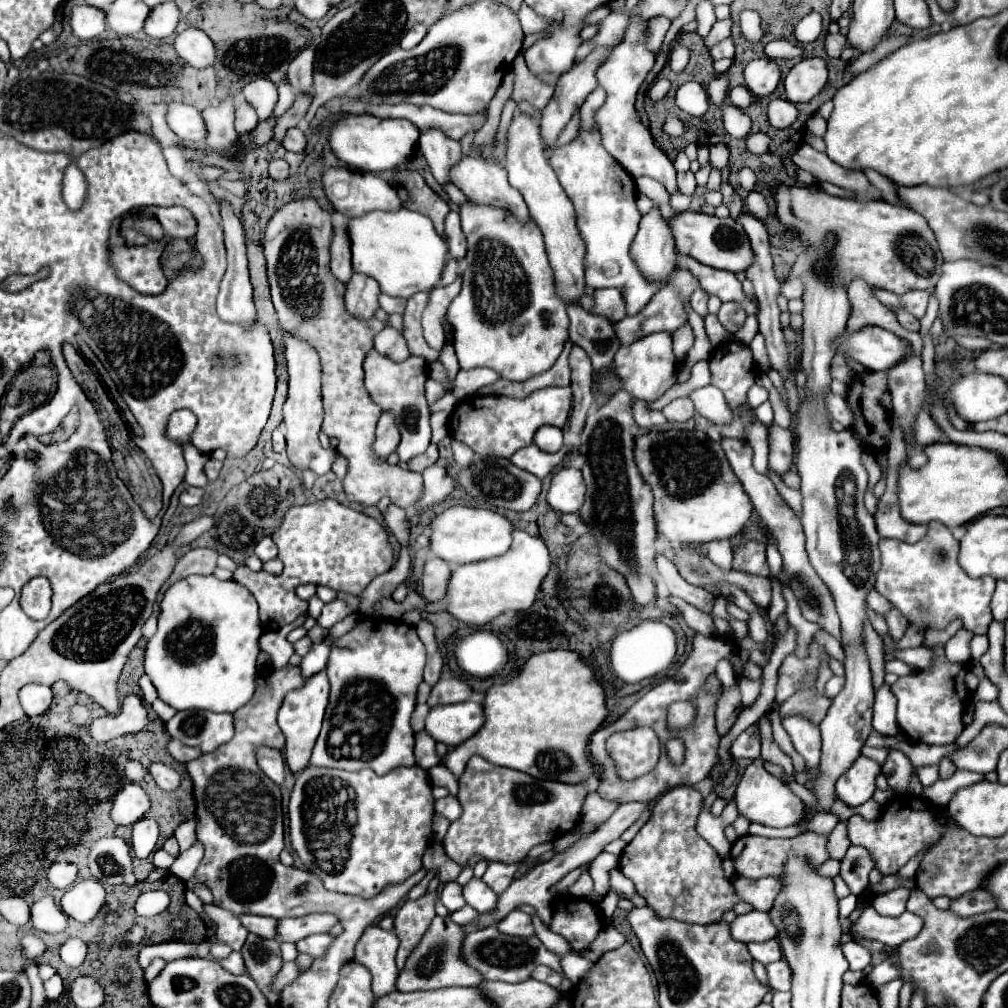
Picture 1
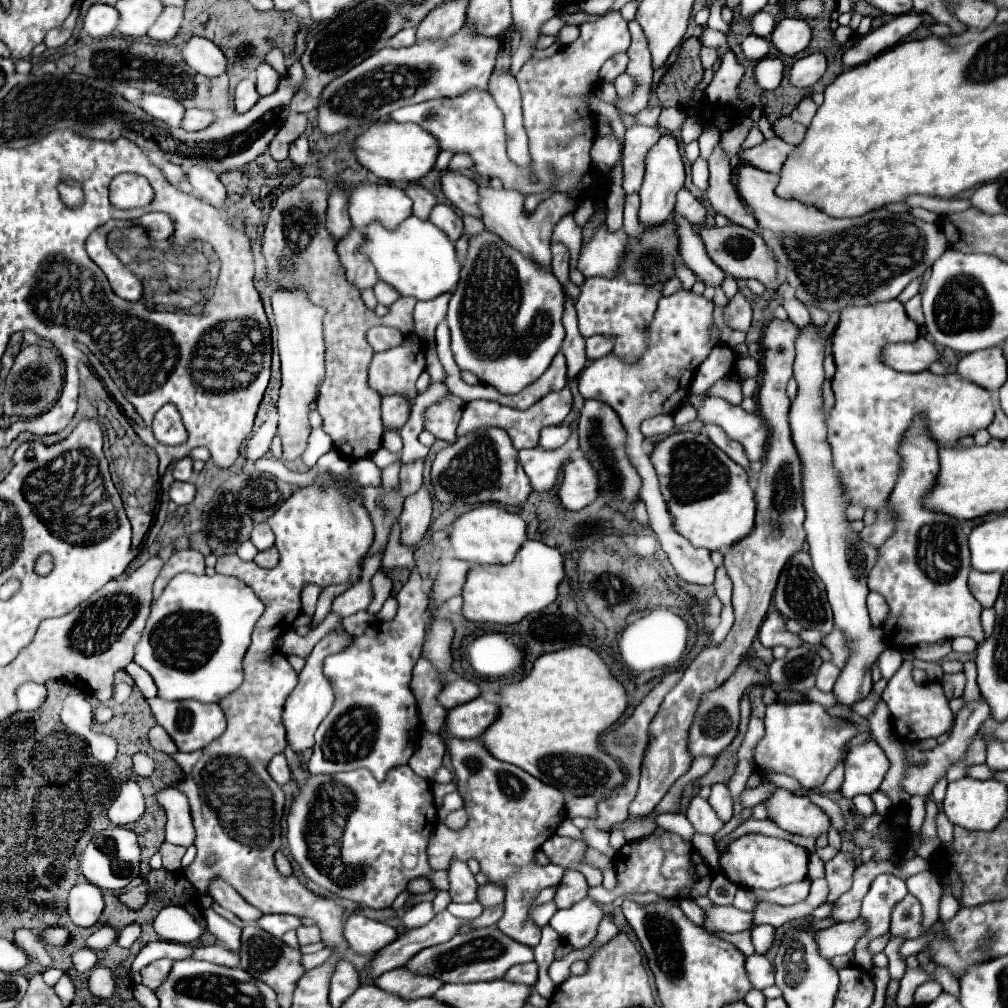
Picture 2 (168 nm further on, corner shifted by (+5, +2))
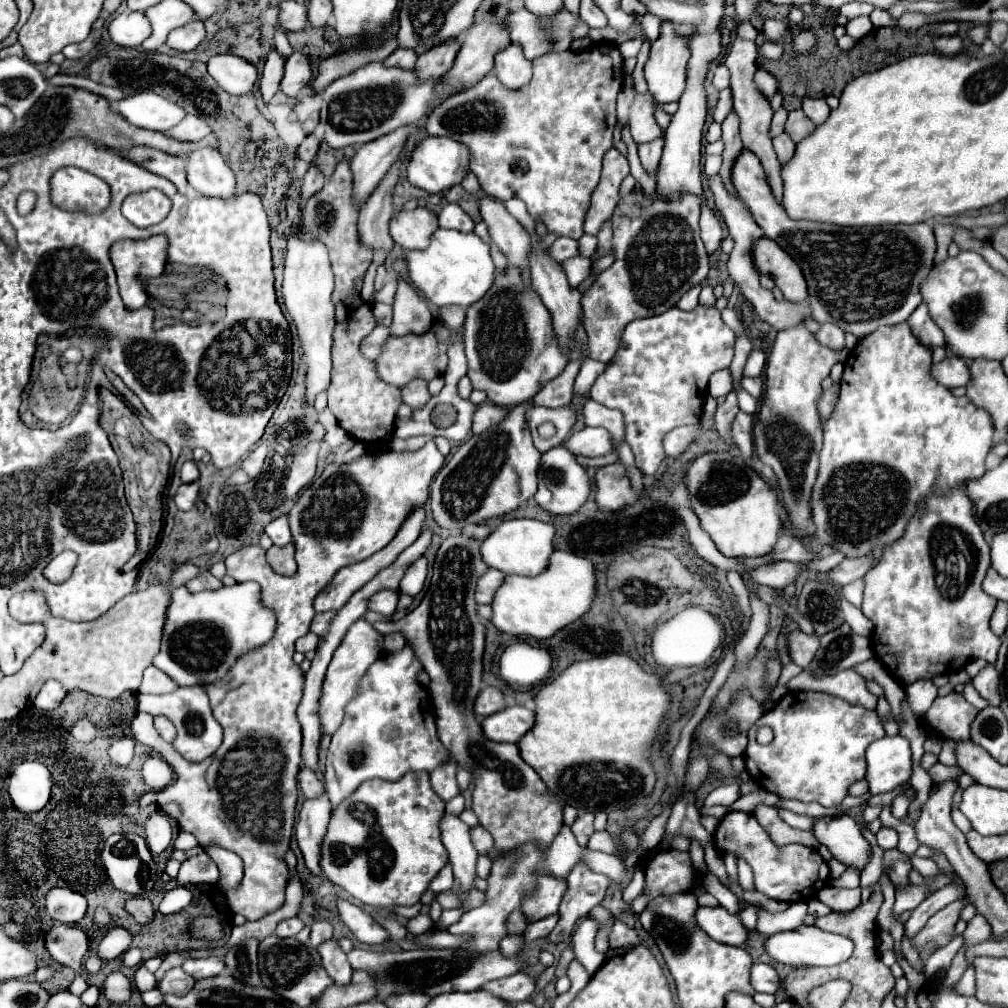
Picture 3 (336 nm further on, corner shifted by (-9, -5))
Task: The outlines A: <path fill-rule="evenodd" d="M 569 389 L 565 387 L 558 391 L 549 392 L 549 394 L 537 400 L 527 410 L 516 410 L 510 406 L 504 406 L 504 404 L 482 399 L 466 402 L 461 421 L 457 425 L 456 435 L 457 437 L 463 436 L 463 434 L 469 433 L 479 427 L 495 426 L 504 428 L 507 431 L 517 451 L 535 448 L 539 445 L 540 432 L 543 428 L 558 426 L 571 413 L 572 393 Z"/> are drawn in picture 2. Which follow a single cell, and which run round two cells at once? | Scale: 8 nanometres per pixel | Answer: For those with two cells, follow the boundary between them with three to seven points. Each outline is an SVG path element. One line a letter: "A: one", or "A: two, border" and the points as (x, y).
A: one

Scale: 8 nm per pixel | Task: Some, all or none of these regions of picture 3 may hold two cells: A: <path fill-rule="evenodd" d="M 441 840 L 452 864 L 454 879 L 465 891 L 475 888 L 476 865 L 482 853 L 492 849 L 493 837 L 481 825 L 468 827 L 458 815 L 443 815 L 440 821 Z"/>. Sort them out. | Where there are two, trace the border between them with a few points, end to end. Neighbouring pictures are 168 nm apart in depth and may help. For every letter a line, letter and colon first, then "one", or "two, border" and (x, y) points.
A: two, border (470, 828), (471, 842), (474, 848), (481, 854)

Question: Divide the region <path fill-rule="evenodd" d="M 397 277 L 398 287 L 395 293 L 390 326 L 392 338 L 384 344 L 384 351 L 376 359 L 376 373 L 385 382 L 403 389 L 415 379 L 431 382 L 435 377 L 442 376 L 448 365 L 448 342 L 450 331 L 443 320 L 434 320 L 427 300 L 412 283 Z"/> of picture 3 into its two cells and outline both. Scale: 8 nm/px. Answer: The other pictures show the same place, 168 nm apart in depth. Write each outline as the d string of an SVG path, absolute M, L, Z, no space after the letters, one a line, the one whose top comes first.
M397 277L398 287L395 293L390 326L392 336L404 337L407 334L427 333L434 324L434 315L429 310L427 300L412 283Z
M436 320L427 333L421 335L407 334L404 337L392 336L384 344L384 351L376 359L376 373L385 382L403 389L415 379L431 382L435 377L442 376L448 365L448 342L450 331L443 320Z

